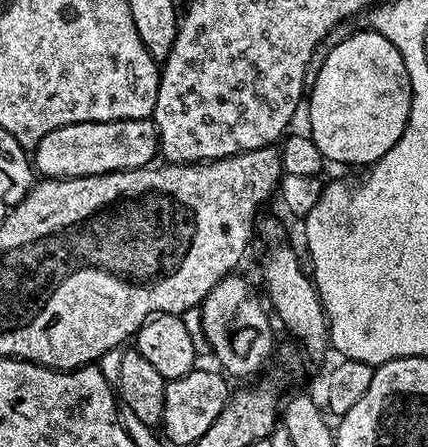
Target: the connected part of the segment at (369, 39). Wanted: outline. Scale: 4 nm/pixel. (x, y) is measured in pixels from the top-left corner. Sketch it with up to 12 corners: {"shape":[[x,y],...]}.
{"shape":[[375,29],[341,36],[307,98],[325,162],[371,167],[412,84]]}

